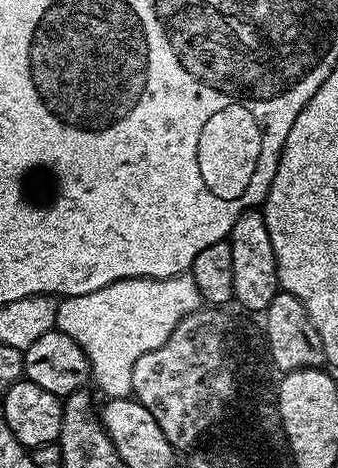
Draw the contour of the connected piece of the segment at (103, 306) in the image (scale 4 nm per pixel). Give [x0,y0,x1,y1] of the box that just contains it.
[55,274,203,398]

